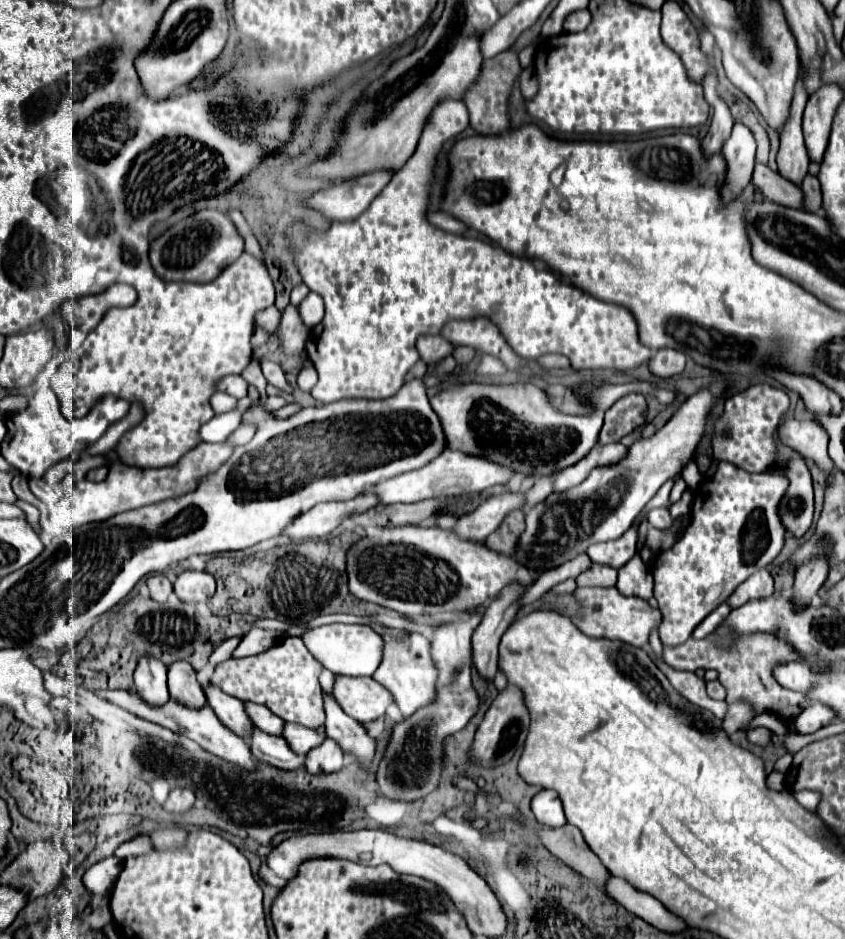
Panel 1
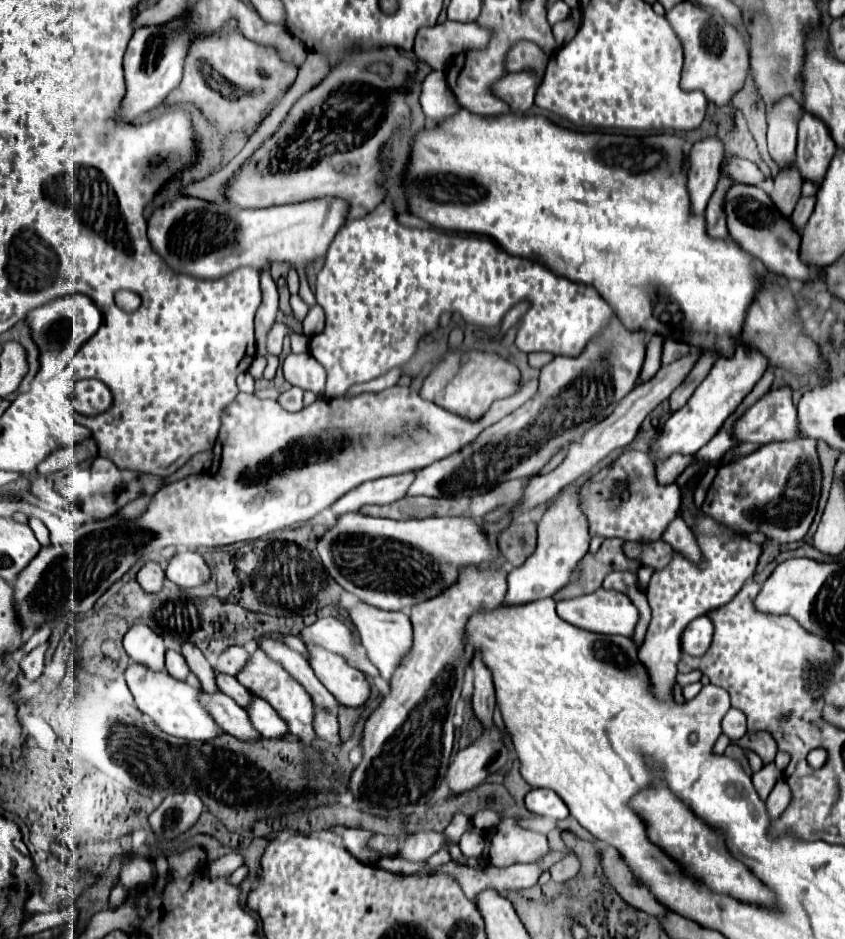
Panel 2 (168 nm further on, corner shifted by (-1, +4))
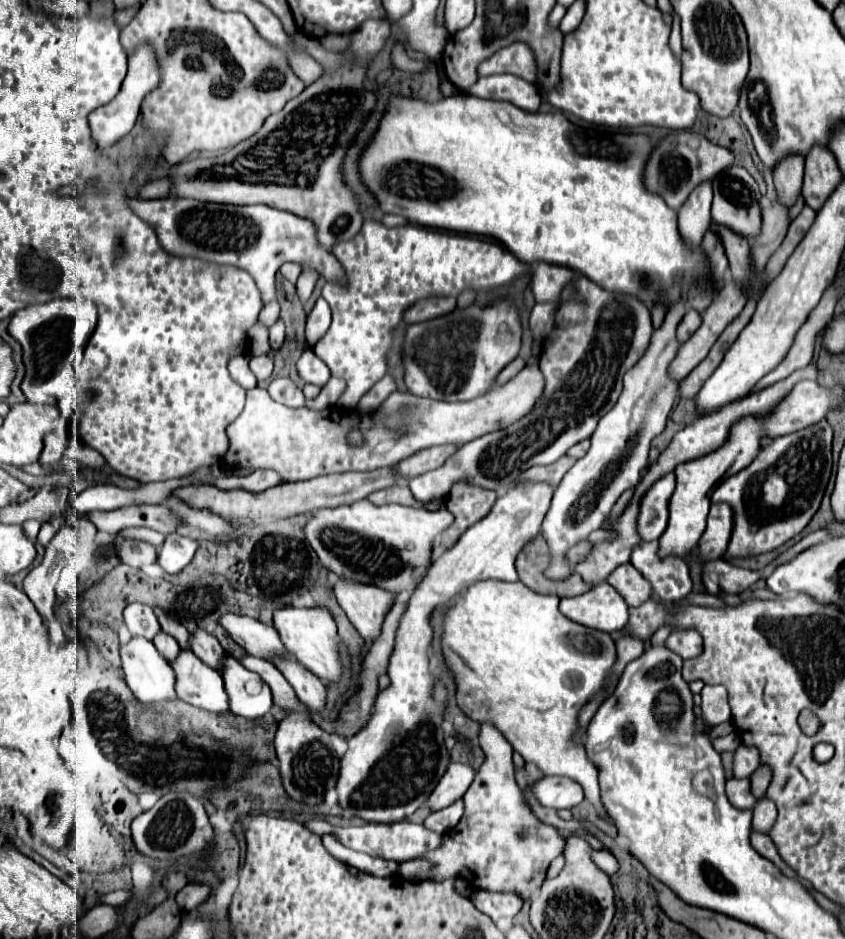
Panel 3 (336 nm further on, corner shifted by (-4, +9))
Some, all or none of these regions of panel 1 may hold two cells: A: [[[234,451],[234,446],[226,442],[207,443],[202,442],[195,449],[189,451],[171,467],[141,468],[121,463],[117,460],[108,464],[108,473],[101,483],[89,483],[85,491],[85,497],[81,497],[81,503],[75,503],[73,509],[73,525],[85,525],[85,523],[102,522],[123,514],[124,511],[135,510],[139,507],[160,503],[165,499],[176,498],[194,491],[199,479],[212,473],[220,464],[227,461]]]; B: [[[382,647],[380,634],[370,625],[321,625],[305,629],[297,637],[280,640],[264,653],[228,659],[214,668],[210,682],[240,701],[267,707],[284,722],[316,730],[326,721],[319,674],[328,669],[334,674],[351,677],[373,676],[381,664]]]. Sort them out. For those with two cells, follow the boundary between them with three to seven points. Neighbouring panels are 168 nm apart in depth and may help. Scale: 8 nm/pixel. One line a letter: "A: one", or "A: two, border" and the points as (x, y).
A: one
B: two, border (298, 635), (306, 649), (324, 668)

